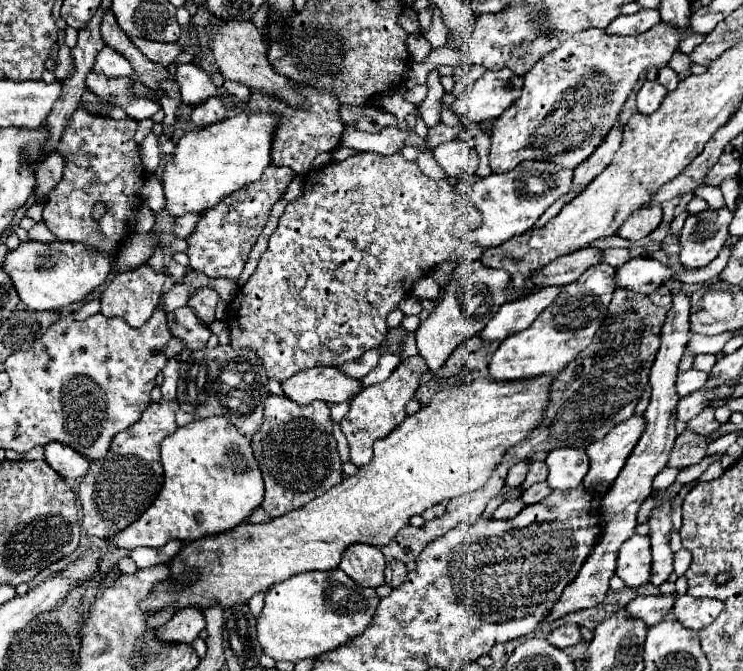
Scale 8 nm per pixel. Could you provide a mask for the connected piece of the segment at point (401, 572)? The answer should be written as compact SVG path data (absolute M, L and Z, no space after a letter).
M397 559L391 561L391 567L393 567L393 581L391 581L391 587L399 587L403 583L403 579L407 577L407 569L403 563L399 563Z

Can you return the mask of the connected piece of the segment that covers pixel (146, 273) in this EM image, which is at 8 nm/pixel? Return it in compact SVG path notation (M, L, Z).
M147 263L137 267L135 271L123 271L123 273L115 275L115 279L103 291L101 313L107 317L119 315L127 323L131 323L131 327L141 327L151 317L151 313L155 311L167 279L169 279L167 271L153 271L153 267Z

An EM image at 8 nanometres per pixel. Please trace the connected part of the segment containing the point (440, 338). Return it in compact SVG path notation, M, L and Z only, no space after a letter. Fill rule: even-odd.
M459 261L457 263L457 267L451 275L451 283L445 289L445 295L441 297L441 301L437 303L433 313L425 321L421 321L419 329L415 331L419 355L423 355L431 373L437 373L437 369L447 361L447 357L453 353L453 349L459 343L477 335L493 319L497 309L507 301L505 289L509 287L509 279L511 277L507 275L507 271L487 267L481 261L469 261L469 263ZM467 297L473 297L475 301L467 303L465 301Z

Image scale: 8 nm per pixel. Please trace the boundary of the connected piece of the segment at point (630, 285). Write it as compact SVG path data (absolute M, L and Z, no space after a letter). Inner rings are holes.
M633 257L617 269L617 287L625 287L635 293L651 293L671 275L671 269L657 259Z

